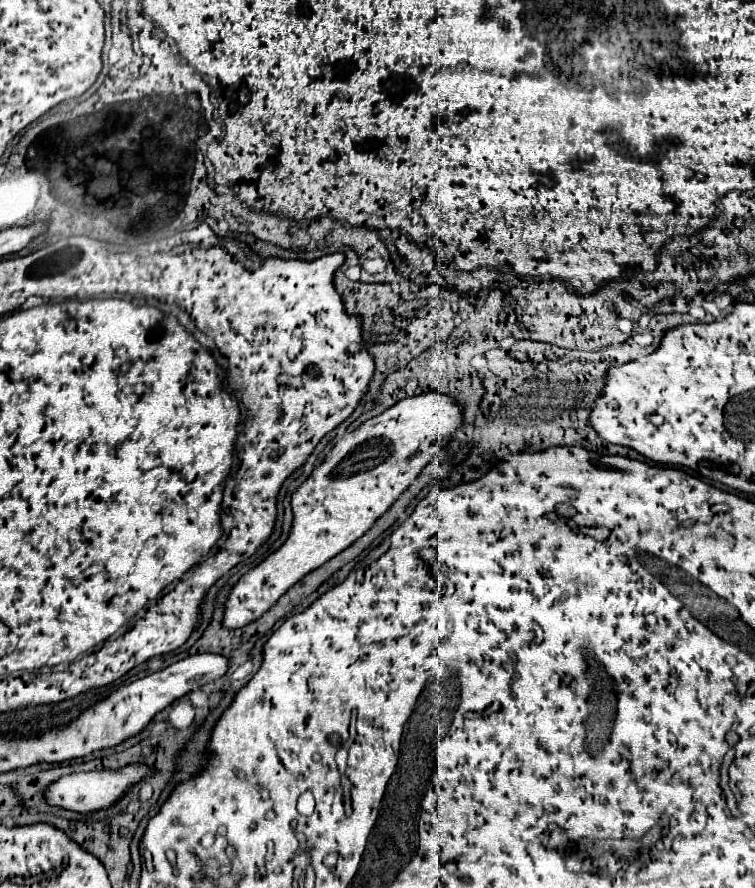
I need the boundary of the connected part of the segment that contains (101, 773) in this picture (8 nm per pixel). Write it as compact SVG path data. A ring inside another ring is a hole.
M127 766L123 770L95 770L95 772L79 772L79 774L69 774L63 776L61 780L57 780L55 784L51 784L45 790L47 802L59 808L67 808L67 810L75 810L81 814L89 814L101 808L109 808L113 802L117 802L125 790L129 790L129 786L133 782L141 782L147 774L151 774L153 768L147 766Z

